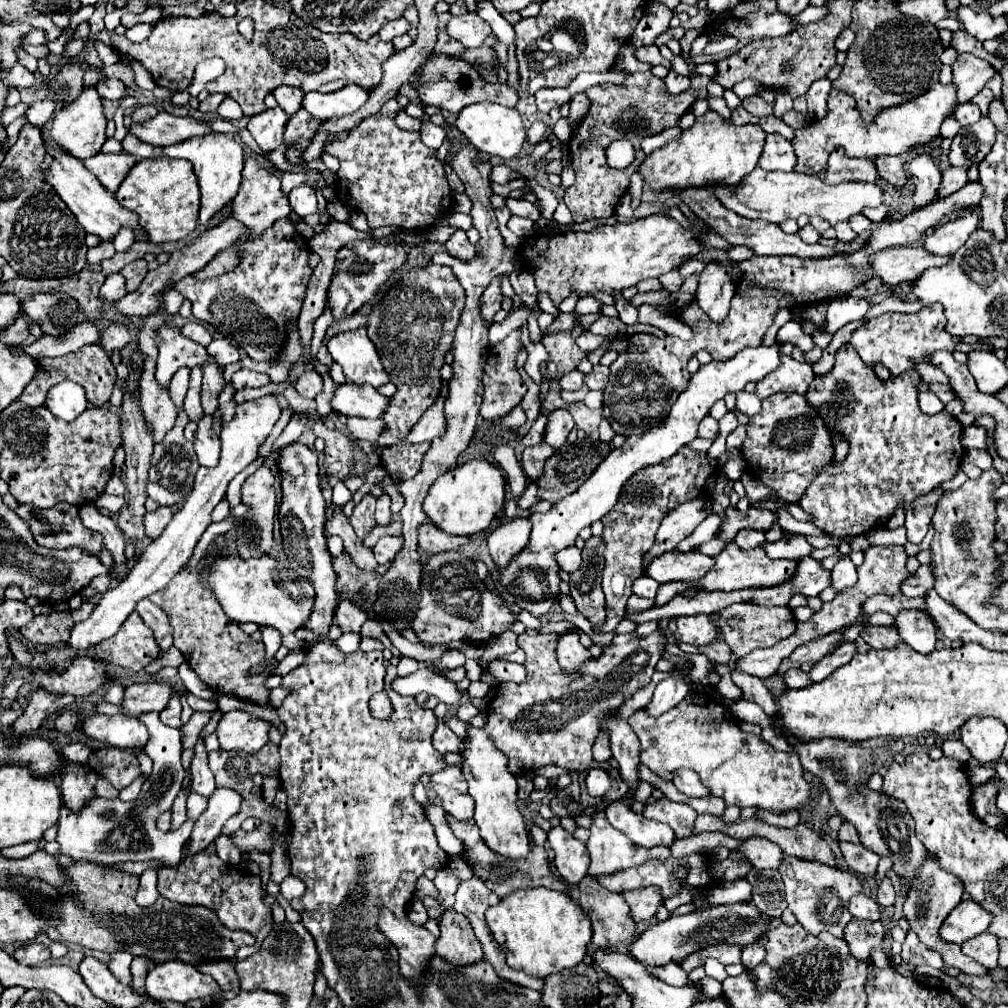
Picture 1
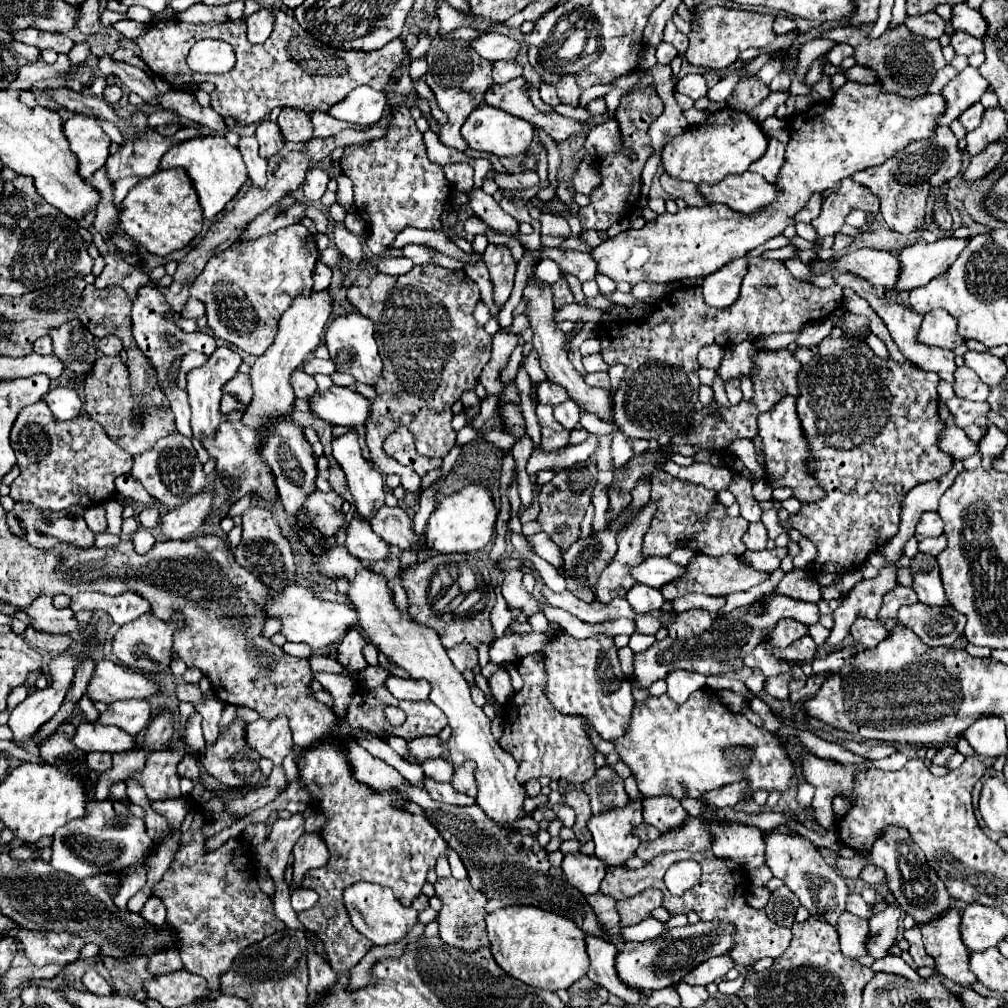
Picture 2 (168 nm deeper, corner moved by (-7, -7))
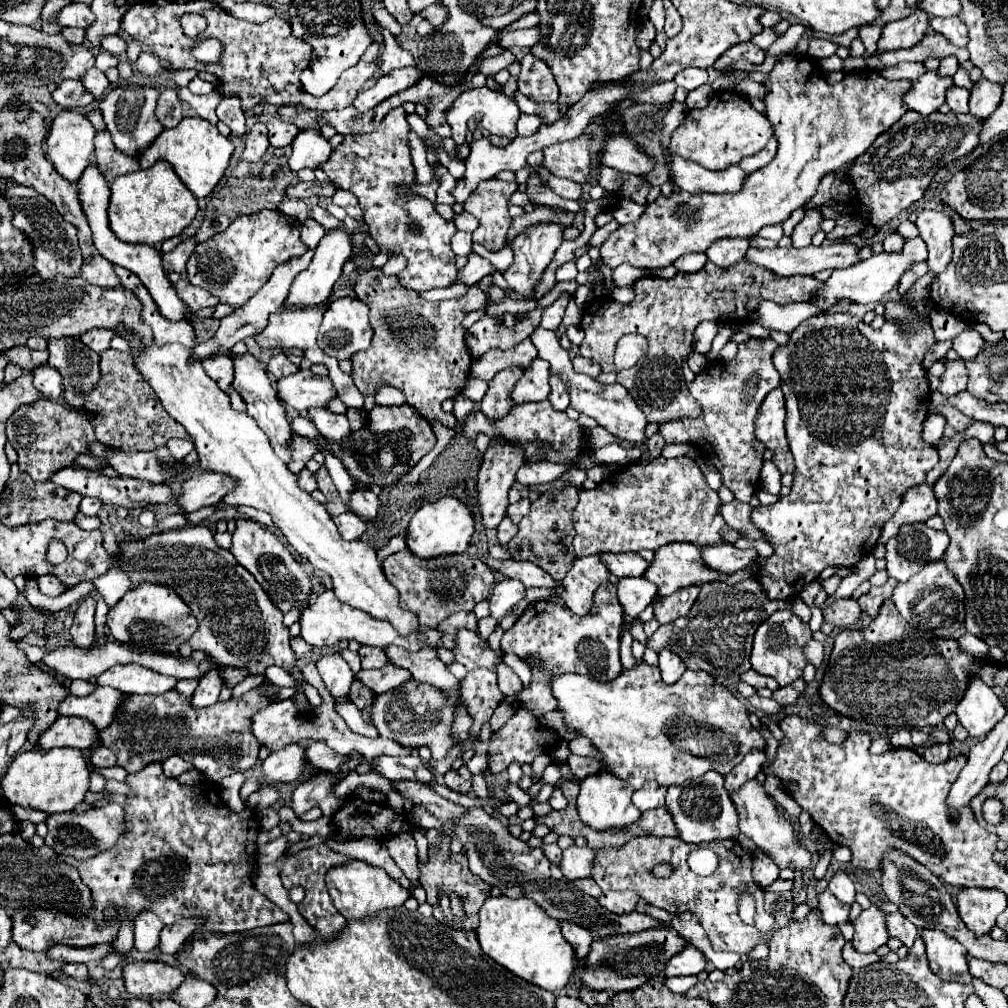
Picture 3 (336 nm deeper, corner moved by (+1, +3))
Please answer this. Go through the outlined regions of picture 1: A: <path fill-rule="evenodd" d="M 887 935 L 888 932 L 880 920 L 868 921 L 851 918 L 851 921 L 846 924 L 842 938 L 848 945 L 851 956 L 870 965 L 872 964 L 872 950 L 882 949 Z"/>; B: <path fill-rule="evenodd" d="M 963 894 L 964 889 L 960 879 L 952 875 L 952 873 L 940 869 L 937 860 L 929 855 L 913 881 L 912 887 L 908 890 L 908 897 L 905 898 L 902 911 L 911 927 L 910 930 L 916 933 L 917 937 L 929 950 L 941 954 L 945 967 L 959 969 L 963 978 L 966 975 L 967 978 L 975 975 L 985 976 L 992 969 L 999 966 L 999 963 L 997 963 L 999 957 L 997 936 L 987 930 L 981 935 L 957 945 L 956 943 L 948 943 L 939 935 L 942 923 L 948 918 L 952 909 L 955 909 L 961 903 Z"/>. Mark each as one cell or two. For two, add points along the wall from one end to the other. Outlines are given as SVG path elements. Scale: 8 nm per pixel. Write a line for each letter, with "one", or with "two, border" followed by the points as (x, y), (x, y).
A: one
B: two, border (961, 945), (961, 951), (980, 963), (988, 972)

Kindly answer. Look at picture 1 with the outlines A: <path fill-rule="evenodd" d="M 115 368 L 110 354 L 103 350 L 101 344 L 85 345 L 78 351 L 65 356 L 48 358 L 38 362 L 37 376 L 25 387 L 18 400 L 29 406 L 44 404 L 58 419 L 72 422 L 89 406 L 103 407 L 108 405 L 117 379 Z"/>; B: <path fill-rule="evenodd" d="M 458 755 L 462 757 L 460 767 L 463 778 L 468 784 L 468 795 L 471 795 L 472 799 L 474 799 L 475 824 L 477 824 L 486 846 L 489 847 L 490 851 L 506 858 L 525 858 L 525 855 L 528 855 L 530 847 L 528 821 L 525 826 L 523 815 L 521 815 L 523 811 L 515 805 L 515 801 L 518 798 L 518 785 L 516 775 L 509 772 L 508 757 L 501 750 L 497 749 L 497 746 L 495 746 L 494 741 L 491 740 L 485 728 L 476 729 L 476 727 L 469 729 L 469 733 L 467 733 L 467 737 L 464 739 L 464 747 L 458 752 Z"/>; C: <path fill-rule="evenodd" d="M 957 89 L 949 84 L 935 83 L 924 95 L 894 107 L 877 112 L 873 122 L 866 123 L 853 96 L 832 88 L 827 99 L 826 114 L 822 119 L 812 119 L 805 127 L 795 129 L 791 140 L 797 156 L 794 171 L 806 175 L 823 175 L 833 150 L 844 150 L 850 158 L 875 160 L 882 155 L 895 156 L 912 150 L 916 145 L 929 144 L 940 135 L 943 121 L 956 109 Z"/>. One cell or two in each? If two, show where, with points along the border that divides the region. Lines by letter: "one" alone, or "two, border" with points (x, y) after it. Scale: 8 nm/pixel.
A: two, border (44, 403), (46, 393), (57, 382), (67, 379), (76, 382), (84, 390), (89, 405)
B: one
C: one

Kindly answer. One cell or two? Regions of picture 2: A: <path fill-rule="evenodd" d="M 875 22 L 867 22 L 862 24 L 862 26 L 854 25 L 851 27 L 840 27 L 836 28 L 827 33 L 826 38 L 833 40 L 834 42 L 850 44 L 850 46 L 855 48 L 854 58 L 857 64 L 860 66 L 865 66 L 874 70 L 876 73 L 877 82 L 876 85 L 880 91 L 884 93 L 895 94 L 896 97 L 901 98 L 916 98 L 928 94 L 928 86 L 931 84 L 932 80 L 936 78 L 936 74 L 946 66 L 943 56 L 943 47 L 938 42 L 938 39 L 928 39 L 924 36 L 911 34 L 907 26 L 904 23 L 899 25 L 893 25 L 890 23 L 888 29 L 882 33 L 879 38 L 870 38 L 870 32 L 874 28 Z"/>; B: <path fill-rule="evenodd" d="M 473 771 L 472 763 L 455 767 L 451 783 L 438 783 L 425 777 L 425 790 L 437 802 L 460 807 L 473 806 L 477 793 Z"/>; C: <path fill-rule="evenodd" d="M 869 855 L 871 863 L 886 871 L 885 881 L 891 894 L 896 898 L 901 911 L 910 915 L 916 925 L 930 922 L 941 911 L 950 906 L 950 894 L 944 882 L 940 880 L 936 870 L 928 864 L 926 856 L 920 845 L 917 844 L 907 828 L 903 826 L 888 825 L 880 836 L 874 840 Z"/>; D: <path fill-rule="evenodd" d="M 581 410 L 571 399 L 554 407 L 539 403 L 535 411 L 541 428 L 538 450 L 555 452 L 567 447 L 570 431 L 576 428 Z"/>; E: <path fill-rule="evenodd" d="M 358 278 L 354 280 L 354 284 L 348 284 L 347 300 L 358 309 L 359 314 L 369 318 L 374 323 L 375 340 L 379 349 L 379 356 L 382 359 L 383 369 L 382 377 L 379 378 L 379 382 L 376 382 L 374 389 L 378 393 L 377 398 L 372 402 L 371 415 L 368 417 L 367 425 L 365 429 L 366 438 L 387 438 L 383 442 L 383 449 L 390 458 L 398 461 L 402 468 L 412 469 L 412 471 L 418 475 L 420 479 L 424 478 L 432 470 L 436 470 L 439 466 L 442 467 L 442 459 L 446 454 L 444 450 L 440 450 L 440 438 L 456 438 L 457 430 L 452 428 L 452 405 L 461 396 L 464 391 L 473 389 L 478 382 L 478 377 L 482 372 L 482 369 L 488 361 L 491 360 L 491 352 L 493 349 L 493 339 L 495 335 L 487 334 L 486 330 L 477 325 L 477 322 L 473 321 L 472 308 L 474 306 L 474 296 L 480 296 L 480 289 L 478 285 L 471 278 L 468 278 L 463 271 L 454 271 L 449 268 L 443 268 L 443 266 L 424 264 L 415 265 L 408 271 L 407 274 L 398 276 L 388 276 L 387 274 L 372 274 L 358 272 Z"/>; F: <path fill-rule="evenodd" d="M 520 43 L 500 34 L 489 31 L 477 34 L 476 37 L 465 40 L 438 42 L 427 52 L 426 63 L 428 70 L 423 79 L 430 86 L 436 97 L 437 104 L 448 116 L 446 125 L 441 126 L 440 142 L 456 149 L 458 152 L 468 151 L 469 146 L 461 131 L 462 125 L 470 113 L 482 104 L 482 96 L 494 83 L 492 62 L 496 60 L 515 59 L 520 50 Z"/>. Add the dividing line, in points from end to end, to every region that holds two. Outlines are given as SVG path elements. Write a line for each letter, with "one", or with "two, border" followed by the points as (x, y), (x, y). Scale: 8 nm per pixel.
A: one
B: two, border (451, 782), (451, 785), (458, 791), (474, 797)
C: one
D: two, border (553, 407), (553, 417), (569, 431)
E: two, border (386, 437), (398, 428), (406, 428), (412, 435), (414, 449), (418, 453), (441, 459)
F: two, border (467, 41), (481, 57), (491, 62)

